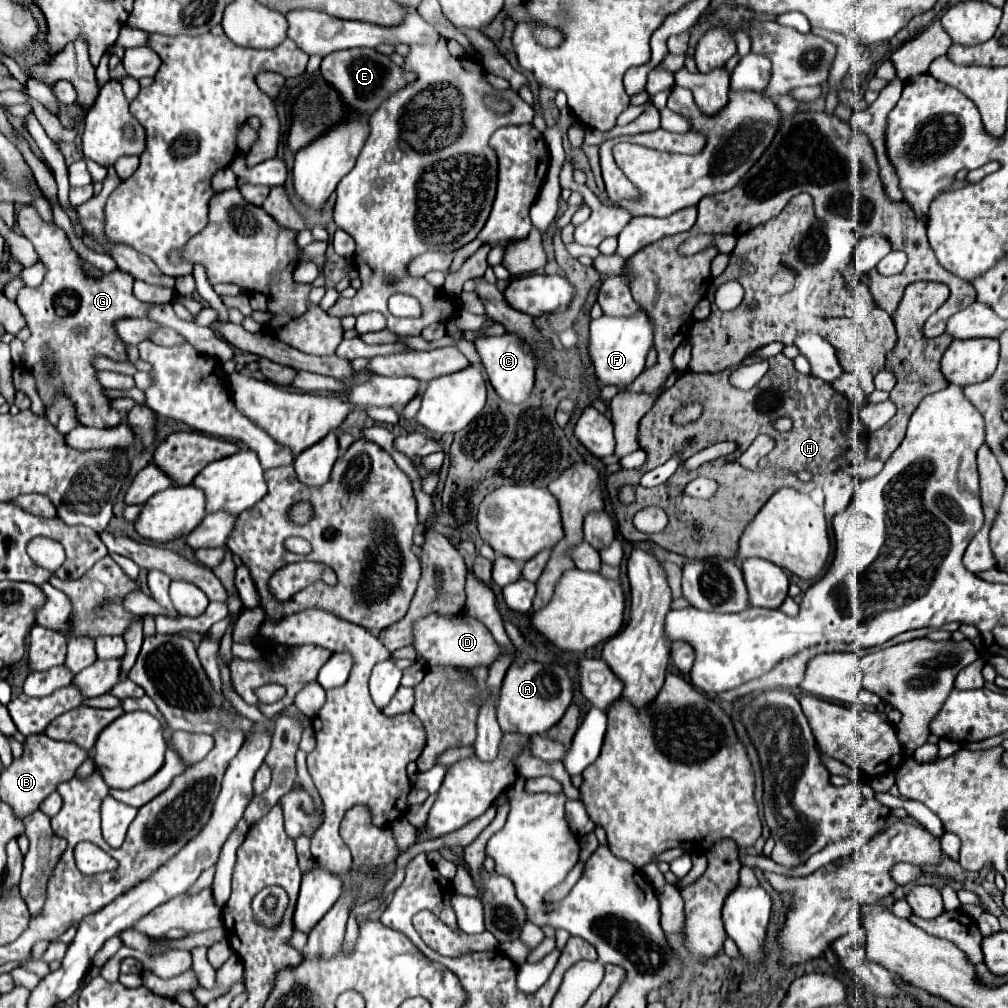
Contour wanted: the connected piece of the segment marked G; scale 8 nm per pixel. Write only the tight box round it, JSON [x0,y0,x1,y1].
[16,205,148,429]

